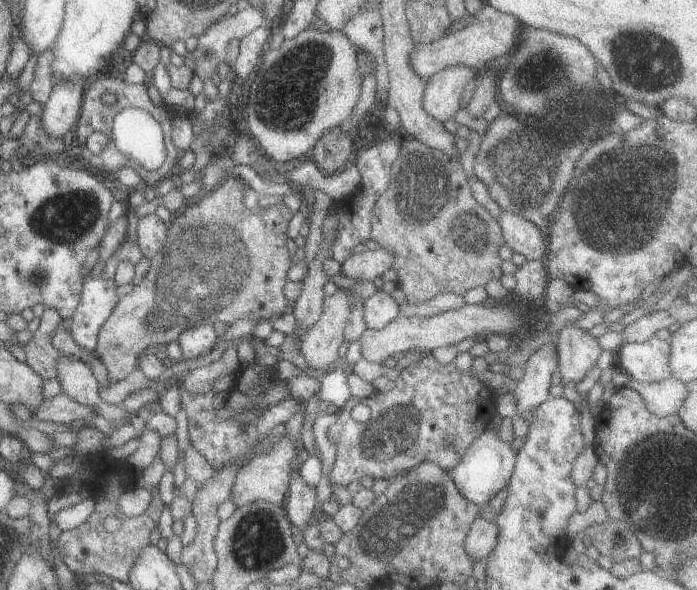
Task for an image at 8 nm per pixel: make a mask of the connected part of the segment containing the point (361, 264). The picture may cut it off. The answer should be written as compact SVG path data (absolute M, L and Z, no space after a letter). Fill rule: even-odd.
M383 248L377 250L365 249L356 254L350 254L340 262L339 274L353 278L357 283L363 280L372 281L377 276L382 277L383 272L391 268L392 260L397 258Z

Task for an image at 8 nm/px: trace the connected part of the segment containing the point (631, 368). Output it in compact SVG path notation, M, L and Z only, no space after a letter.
M654 336L640 343L623 343L615 352L618 368L640 383L654 383L670 376L670 344Z

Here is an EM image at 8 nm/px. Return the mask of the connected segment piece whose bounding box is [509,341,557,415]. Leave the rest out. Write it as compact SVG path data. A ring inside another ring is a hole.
M553 341L538 346L521 366L523 375L513 388L511 396L515 398L516 414L531 412L548 396L547 388L550 386L550 376L556 370L556 348Z

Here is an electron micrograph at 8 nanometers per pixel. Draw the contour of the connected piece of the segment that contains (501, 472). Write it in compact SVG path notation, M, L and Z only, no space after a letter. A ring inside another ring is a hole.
M489 424L478 438L465 449L459 462L449 470L449 477L455 488L469 502L480 506L506 486L507 479L514 467L516 452L509 443L503 442L495 436L495 430Z

